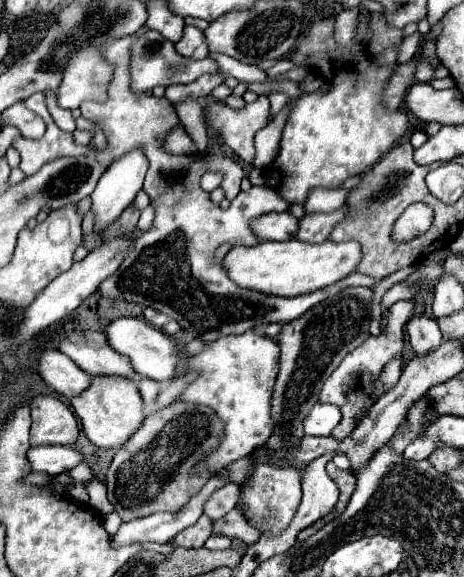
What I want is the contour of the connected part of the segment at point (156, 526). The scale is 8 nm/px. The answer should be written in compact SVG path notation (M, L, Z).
M212 475L210 481L204 485L204 489L198 495L194 495L192 501L188 501L180 511L156 513L156 515L148 515L142 519L122 523L118 533L112 537L112 543L114 545L130 545L136 541L166 543L166 541L174 539L180 531L184 531L186 527L194 525L200 519L206 499L226 483L228 483L228 479L220 479L220 477Z

